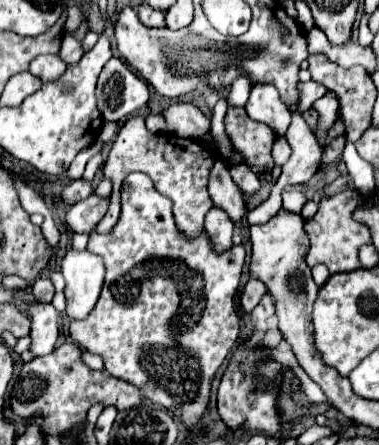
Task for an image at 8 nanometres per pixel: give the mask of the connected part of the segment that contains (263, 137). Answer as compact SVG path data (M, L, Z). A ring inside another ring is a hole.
M228 108L224 124L234 148L246 158L248 166L260 172L270 172L274 168L270 148L276 134L272 128L248 118L244 108Z

